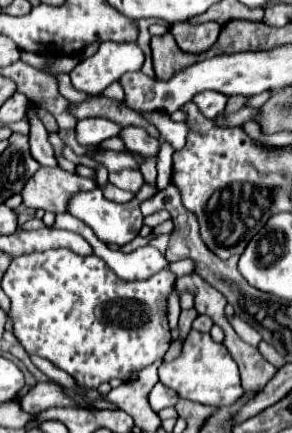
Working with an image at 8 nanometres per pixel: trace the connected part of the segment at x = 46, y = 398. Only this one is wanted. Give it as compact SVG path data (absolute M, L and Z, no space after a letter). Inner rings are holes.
M39 383L27 391L19 399L19 405L25 413L35 415L49 407L77 407L69 397L65 397L63 389L57 383Z

